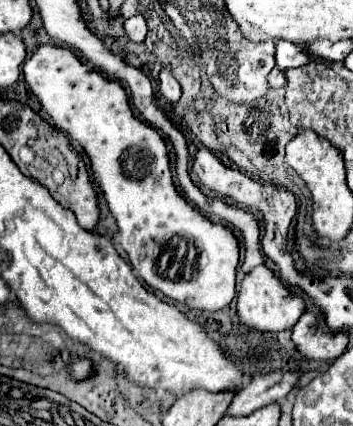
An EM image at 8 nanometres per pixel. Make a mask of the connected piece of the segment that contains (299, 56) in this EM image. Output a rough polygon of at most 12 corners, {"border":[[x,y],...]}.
{"border":[[277,41],[279,69],[301,67],[309,57],[291,41]]}

